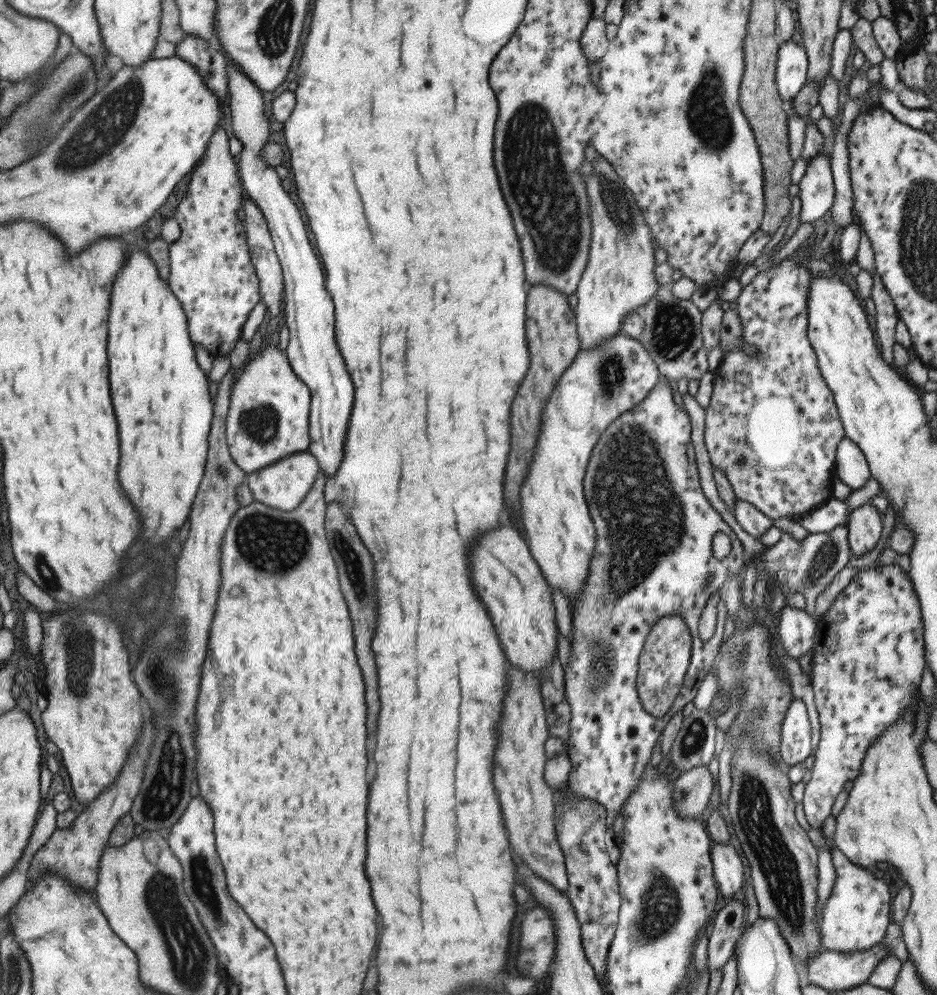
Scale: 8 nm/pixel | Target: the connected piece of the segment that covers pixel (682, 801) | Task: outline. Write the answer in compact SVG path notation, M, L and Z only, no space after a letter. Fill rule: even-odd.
M694 766L673 782L670 790L672 808L683 818L702 816L705 804L713 792L711 774L706 766Z

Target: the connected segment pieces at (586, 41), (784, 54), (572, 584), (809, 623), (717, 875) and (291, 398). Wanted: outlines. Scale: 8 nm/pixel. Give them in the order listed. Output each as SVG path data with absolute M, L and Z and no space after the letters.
M591 16L583 27L583 32L580 32L579 46L590 66L600 62L608 48L609 41L604 33L605 25L604 20Z
M791 40L781 41L778 45L774 83L785 103L790 102L807 81L807 59L802 46Z
M615 333L612 337L605 339L602 343L591 347L590 349L579 349L574 359L571 361L569 367L567 367L562 375L556 380L555 386L549 393L548 399L543 405L540 414L540 433L537 435L537 442L535 442L534 449L531 455L530 463L527 467L527 474L524 476L522 485L519 489L519 508L520 522L526 532L526 543L528 544L529 552L538 564L544 579L548 583L548 586L558 588L561 592L564 592L569 598L569 608L574 603L574 600L578 597L582 584L586 579L588 573L588 564L590 563L590 556L592 548L594 547L595 531L593 530L593 523L589 516L587 506L585 506L585 499L582 493L582 478L585 474L586 465L588 464L589 457L591 456L592 448L597 443L599 435L605 428L607 428L613 420L615 420L620 414L631 410L636 404L639 404L640 400L643 400L647 393L655 386L656 381L659 379L659 374L655 363L650 359L648 352L641 346L638 339L628 337L624 333Z
M784 606L777 622L779 644L792 660L798 660L803 653L811 652L816 618L804 610Z
M715 842L710 848L713 878L721 898L737 894L743 882L743 862L730 843Z
M269 345L251 356L241 366L239 378L233 381L228 396L224 437L230 457L246 474L258 471L284 456L308 450L308 410L310 405L309 389L291 370L286 354L276 345Z

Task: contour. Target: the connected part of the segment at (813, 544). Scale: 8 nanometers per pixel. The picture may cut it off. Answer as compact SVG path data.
M844 523L838 524L826 533L808 533L799 541L793 539L789 533L782 532L774 545L767 546L759 555L753 555L749 560L755 564L756 572L769 572L766 583L767 599L771 600L774 592L781 586L784 597L789 593L800 592L805 597L806 604L813 606L817 594L823 591L833 580L833 576L849 562L850 548L847 535L848 530Z

